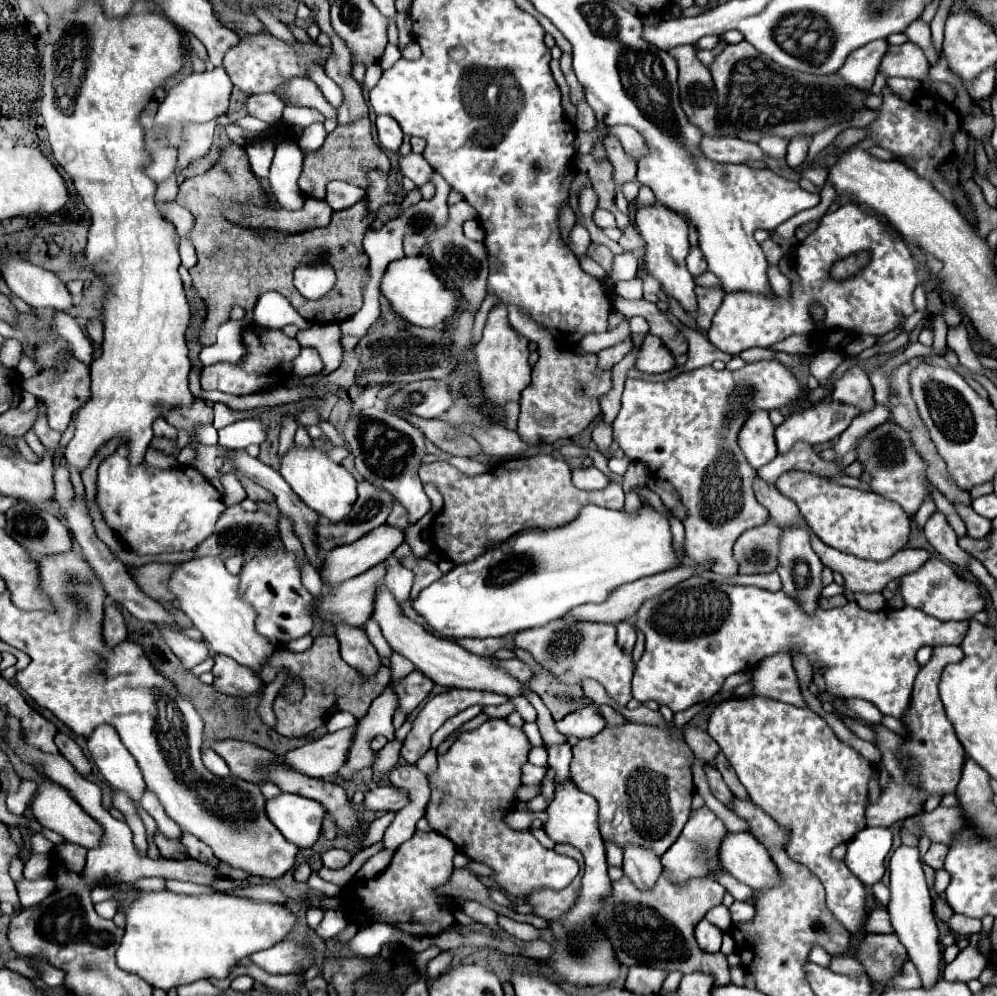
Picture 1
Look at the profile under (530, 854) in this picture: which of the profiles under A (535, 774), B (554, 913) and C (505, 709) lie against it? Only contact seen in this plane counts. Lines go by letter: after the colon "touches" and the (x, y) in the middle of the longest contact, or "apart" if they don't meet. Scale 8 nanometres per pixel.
A: touches (521, 773)
B: touches (554, 889)
C: touches (497, 718)

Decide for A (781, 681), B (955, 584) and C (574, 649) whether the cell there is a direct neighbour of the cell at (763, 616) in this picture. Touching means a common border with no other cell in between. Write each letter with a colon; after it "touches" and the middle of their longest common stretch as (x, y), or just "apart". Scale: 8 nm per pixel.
A: touches (768, 655)
B: touches (933, 615)
C: touches (631, 682)

